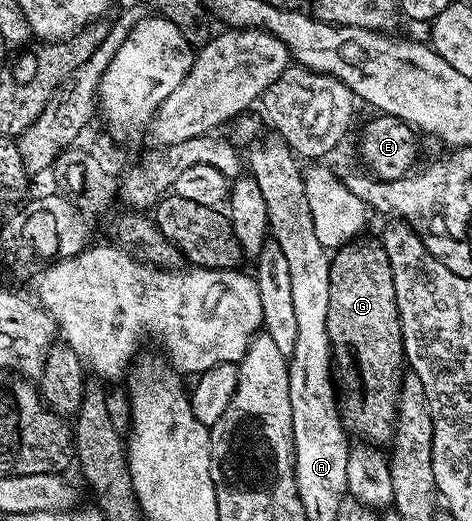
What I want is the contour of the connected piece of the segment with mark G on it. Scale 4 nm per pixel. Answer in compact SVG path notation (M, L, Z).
M352 242L341 246L329 259L326 326L332 344L334 385L345 427L365 443L388 444L396 425L396 402L400 398L400 380L406 366L393 270L382 246L355 246Z

